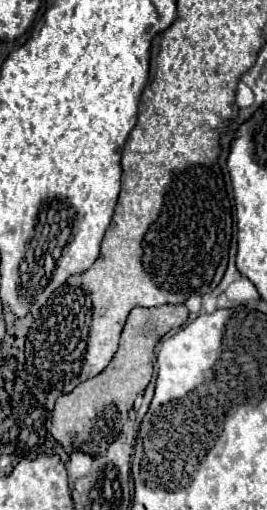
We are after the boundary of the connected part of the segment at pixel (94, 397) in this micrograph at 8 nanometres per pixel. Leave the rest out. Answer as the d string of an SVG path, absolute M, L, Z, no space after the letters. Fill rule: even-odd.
M184 305L154 309L136 307L134 311L130 311L122 331L120 347L114 359L110 361L110 367L106 367L102 375L80 383L70 395L60 395L56 401L56 407L52 411L50 433L68 455L74 451L82 451L92 457L106 455L110 443L120 435L120 429L126 423L128 411L132 409L136 397L142 395L150 383L156 343L164 337L164 333L182 327L186 319L188 311Z

